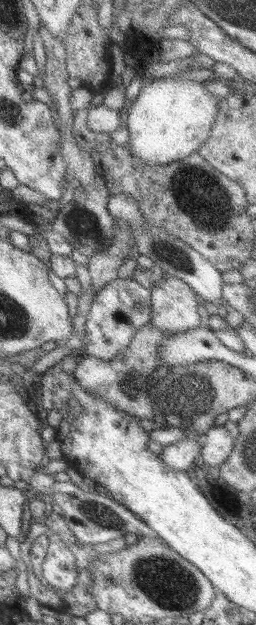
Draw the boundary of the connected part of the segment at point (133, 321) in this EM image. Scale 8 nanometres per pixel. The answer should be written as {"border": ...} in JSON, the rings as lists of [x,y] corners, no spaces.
{"border":[[[116,277],[96,292],[89,304],[84,328],[85,354],[100,360],[112,360],[117,353],[128,346],[132,335],[150,320],[149,290],[142,288],[132,278]]]}

